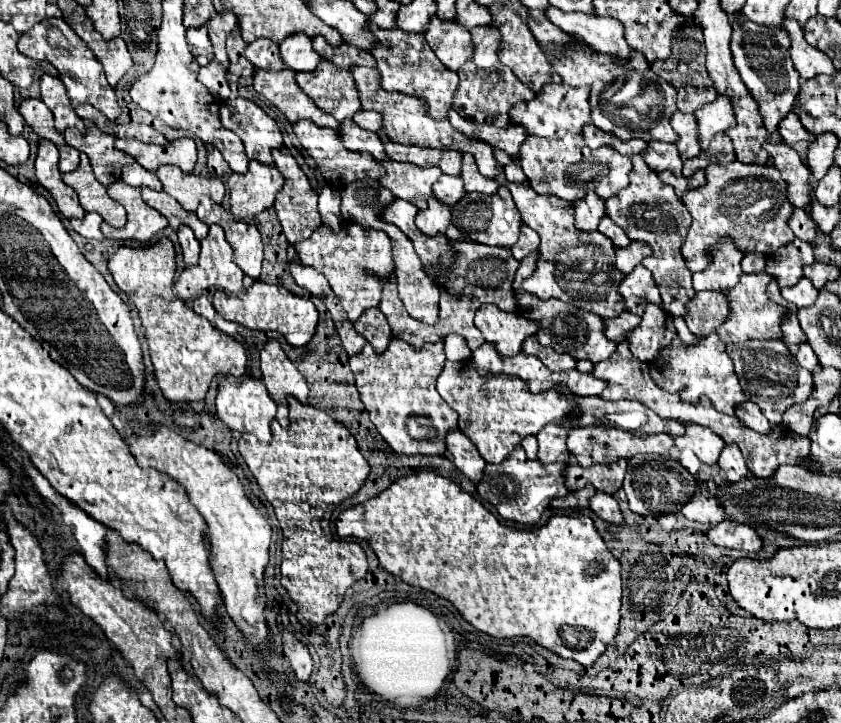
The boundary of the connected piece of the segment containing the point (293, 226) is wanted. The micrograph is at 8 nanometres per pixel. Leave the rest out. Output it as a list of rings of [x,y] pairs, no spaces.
[[[273,150],[273,160],[275,160],[275,168],[281,172],[281,176],[285,178],[285,186],[283,190],[277,194],[275,198],[275,212],[277,218],[281,222],[283,234],[287,236],[289,244],[295,244],[297,240],[305,240],[309,238],[319,226],[321,226],[321,216],[317,212],[317,194],[313,192],[307,176],[303,174],[303,170],[297,166],[295,158],[287,152],[287,150]]]

